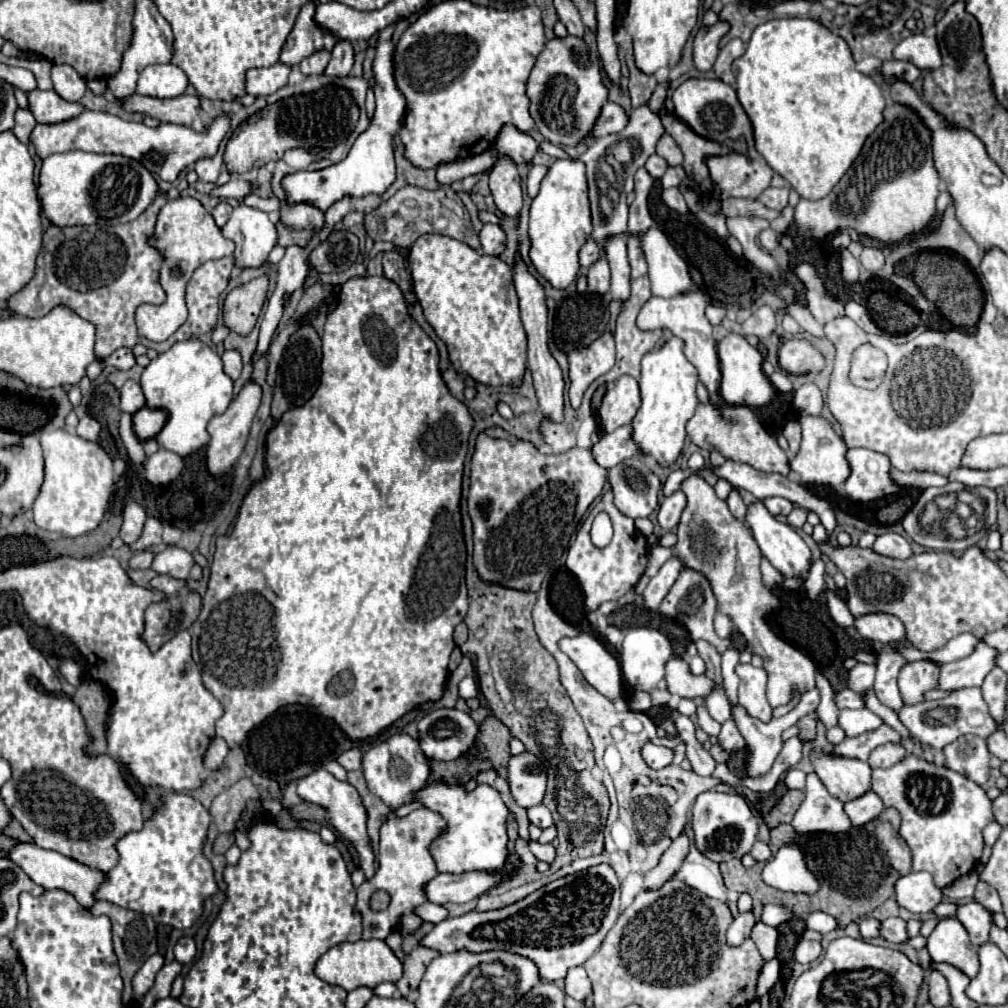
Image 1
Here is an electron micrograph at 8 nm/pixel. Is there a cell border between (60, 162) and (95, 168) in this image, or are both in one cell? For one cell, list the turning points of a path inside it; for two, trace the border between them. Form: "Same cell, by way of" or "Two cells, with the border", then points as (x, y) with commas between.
Same cell, by way of (77, 159)

